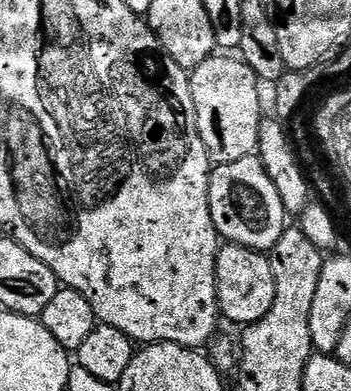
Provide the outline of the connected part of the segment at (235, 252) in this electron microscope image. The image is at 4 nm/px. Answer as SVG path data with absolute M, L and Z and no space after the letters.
M226 244L218 251L216 260L216 292L221 317L245 328L264 320L272 312L276 300L276 276L272 276L272 264L261 250Z

